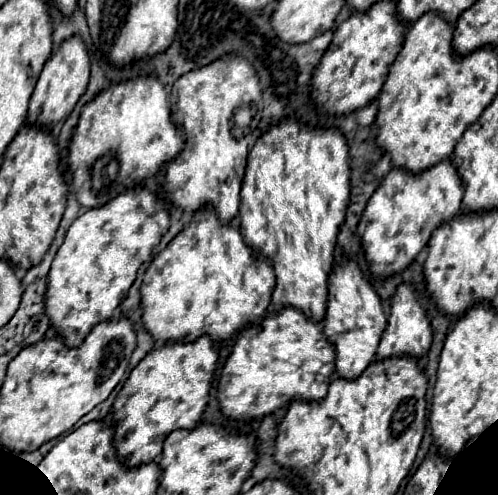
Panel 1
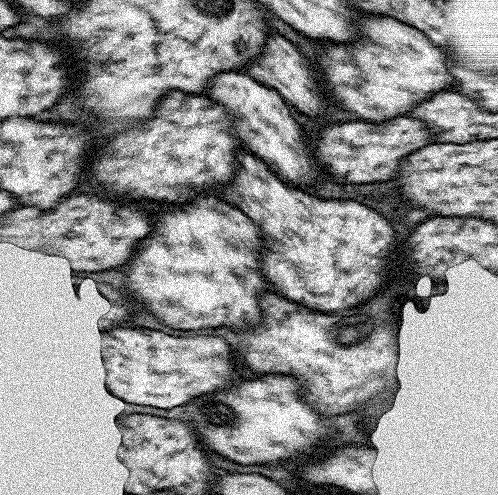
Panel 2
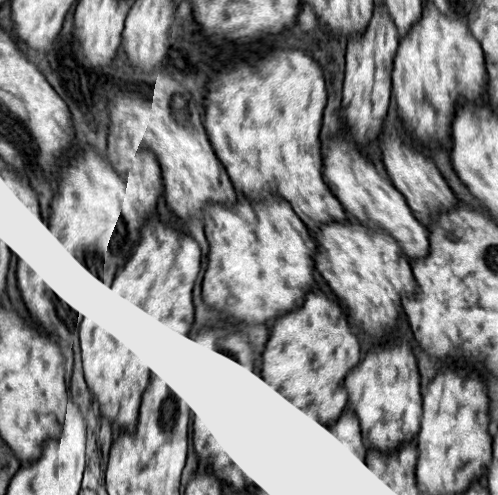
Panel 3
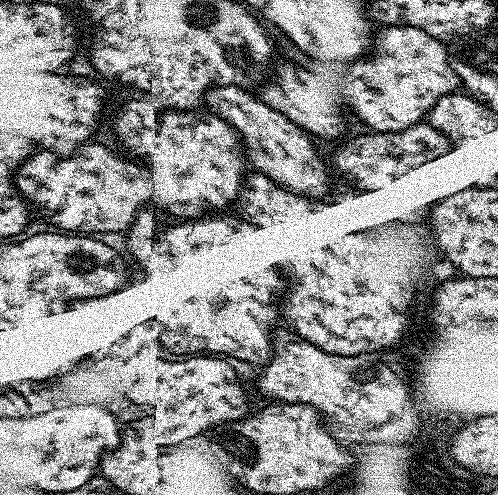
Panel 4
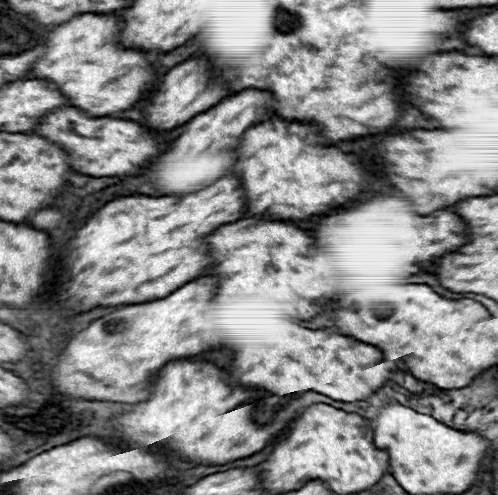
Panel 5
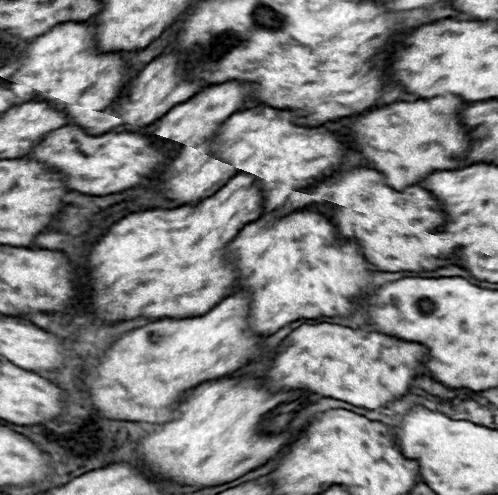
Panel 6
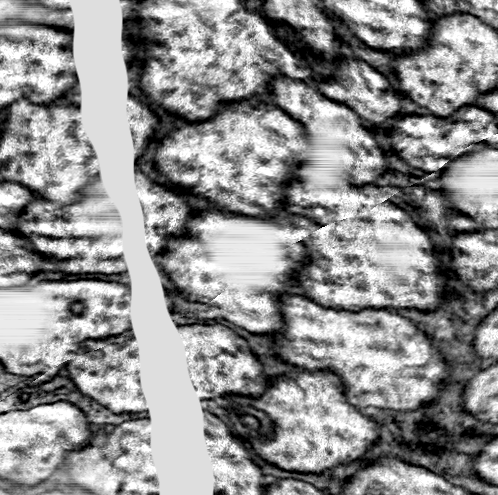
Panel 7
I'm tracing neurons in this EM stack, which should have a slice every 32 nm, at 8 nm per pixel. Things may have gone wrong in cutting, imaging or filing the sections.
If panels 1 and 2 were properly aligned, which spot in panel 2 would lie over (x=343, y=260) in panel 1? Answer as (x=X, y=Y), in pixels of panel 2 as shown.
(x=303, y=179)

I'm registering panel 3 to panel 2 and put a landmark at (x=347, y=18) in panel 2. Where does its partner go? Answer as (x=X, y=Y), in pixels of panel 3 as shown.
(x=478, y=122)

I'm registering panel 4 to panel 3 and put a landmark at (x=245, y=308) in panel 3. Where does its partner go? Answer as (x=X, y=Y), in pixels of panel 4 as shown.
(x=140, y=252)

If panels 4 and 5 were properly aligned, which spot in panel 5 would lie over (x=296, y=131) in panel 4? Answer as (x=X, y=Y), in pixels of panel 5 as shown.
(x=198, y=123)

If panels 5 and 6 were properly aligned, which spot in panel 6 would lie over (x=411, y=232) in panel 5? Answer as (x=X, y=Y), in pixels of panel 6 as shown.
(x=395, y=209)

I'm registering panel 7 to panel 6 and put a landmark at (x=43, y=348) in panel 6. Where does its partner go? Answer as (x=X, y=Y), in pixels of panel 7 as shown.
(x=487, y=334)

